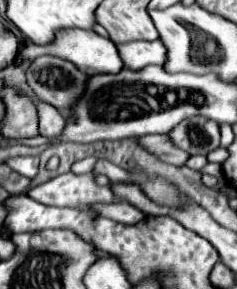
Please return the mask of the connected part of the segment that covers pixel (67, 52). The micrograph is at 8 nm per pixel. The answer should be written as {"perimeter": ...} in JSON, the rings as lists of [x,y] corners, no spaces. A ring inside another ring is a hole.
{"perimeter":[[[69,28],[69,30],[59,30],[55,32],[55,40],[49,42],[49,44],[27,44],[23,48],[23,56],[33,60],[37,56],[55,56],[55,58],[61,58],[61,60],[67,60],[71,64],[75,64],[81,72],[89,74],[89,76],[95,76],[95,74],[115,74],[123,68],[123,62],[119,60],[119,54],[117,54],[117,48],[115,44],[109,40],[109,38],[103,38],[99,34],[95,34],[93,30],[79,30],[79,28]]]}

